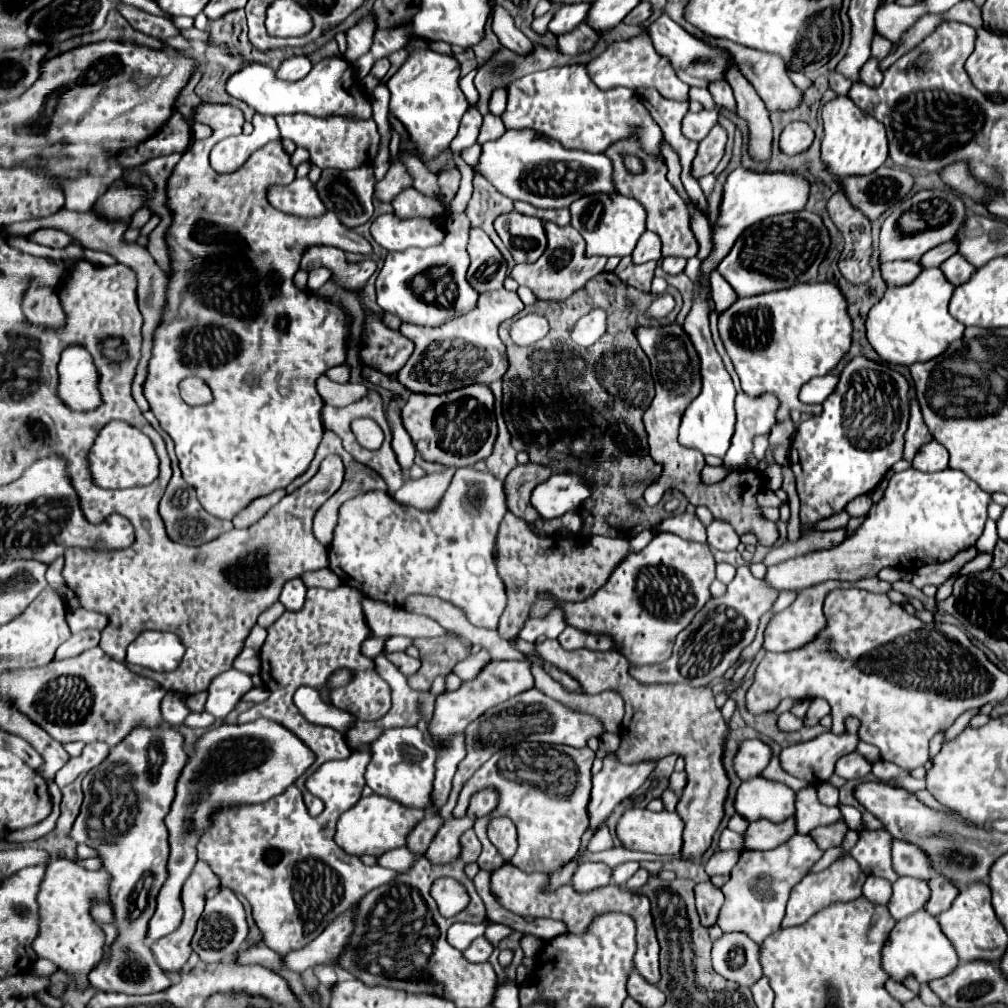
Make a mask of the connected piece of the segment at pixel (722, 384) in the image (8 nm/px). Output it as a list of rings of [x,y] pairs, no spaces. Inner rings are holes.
[[[705,290],[695,292],[695,304],[683,324],[683,330],[687,330],[691,342],[701,358],[703,388],[701,388],[701,394],[691,402],[691,406],[683,414],[681,428],[679,428],[679,442],[683,442],[685,446],[691,446],[691,448],[697,448],[703,454],[723,458],[725,452],[729,450],[733,428],[735,428],[735,408],[733,408],[735,386],[733,386],[733,380],[721,362],[721,356],[717,354],[717,350],[713,346],[711,332],[709,332],[709,306],[707,306],[705,296],[707,296]]]

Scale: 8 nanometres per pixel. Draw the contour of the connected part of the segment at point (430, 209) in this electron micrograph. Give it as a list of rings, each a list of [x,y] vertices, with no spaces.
[[[415,188],[403,190],[403,194],[393,200],[393,208],[399,218],[435,218],[451,214],[451,208],[441,204],[439,198],[423,196]]]

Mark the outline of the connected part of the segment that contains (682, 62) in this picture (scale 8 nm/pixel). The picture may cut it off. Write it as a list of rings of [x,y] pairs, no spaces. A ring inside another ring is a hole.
[[[663,14],[661,18],[657,18],[655,22],[651,22],[647,26],[647,34],[653,42],[653,48],[657,54],[663,54],[665,58],[669,58],[671,66],[675,68],[677,76],[689,84],[689,86],[699,86],[699,88],[707,88],[709,82],[713,82],[715,78],[723,80],[723,70],[727,68],[729,62],[729,52],[711,46],[709,42],[701,42],[695,36],[691,36],[689,32],[685,32],[677,22],[673,22],[667,14]]]

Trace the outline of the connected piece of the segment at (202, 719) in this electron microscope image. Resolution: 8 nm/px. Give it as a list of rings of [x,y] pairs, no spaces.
[[[207,712],[189,714],[187,720],[185,720],[185,724],[187,724],[189,728],[211,728],[211,726],[215,724],[215,718],[213,718],[211,714],[207,714]]]

